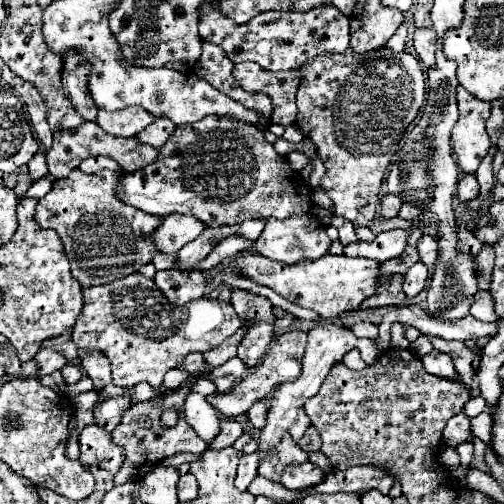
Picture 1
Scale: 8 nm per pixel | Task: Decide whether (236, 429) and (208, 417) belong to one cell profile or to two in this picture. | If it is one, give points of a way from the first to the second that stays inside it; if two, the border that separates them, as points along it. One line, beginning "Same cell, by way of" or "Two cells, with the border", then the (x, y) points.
Two cells, with the border (207, 443), (210, 443), (218, 435), (218, 432), (220, 432), (219, 423), (223, 417)

